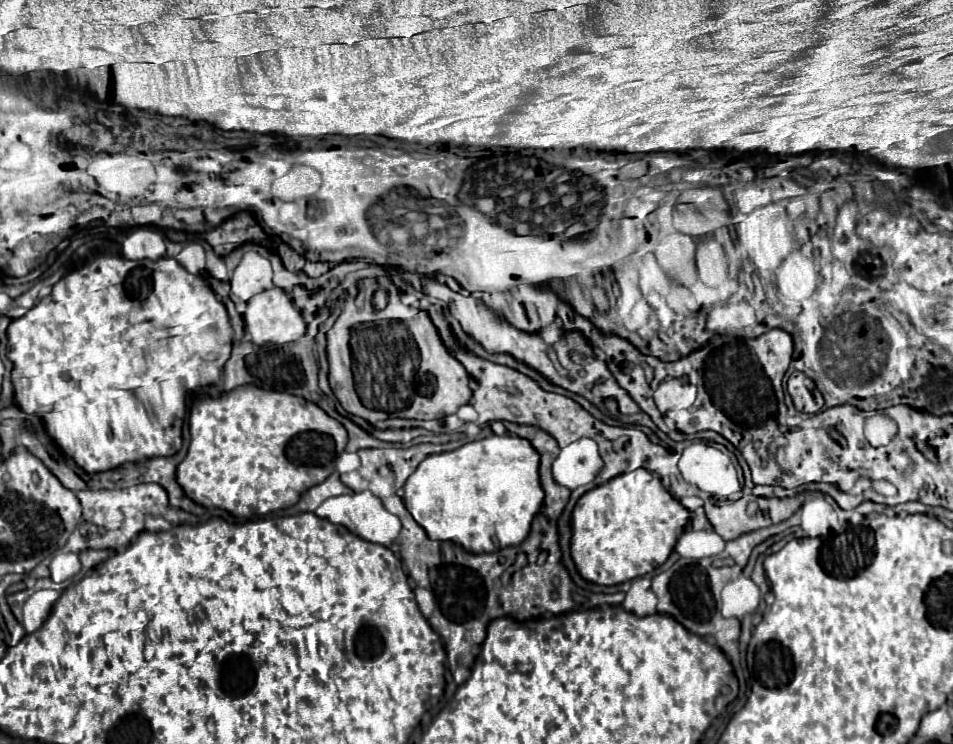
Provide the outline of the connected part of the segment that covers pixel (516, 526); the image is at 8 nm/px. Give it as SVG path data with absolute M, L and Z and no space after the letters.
M491 434L487 438L463 444L457 450L427 456L407 478L403 486L403 502L431 540L451 540L463 546L467 552L475 554L517 546L527 538L531 520L539 512L545 498L539 480L539 458L539 452L531 446L529 440L515 434Z

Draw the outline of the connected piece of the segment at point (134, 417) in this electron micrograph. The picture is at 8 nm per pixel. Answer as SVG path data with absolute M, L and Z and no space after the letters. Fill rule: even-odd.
M102 254L85 264L81 270L75 270L65 278L61 278L53 286L49 296L41 298L25 316L9 324L7 336L9 336L7 356L13 362L11 378L13 378L17 406L27 414L37 414L39 418L43 418L49 436L59 444L63 454L73 458L85 472L95 474L117 468L125 462L139 462L155 456L171 456L181 448L181 426L186 413L185 398L187 394L201 386L219 382L223 366L231 356L233 328L229 324L225 306L219 302L211 286L201 276L195 276L187 272L183 266L179 266L177 260L161 258L151 262L151 260L127 260L119 255ZM159 290L167 290L167 294L171 296L159 296Z

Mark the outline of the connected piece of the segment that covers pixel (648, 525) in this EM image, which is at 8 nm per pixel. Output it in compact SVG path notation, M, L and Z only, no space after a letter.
M645 468L621 474L579 498L573 510L573 562L585 580L603 586L645 576L669 558L689 516L691 512L669 494L657 474Z

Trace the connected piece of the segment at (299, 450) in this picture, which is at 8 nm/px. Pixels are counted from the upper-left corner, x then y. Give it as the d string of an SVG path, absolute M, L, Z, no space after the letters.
M251 384L233 388L219 398L197 400L189 414L189 432L191 444L187 458L177 468L177 482L193 502L207 508L223 508L239 518L265 516L293 506L305 490L321 484L335 472L335 460L347 444L347 430L343 424L323 412L315 402Z

